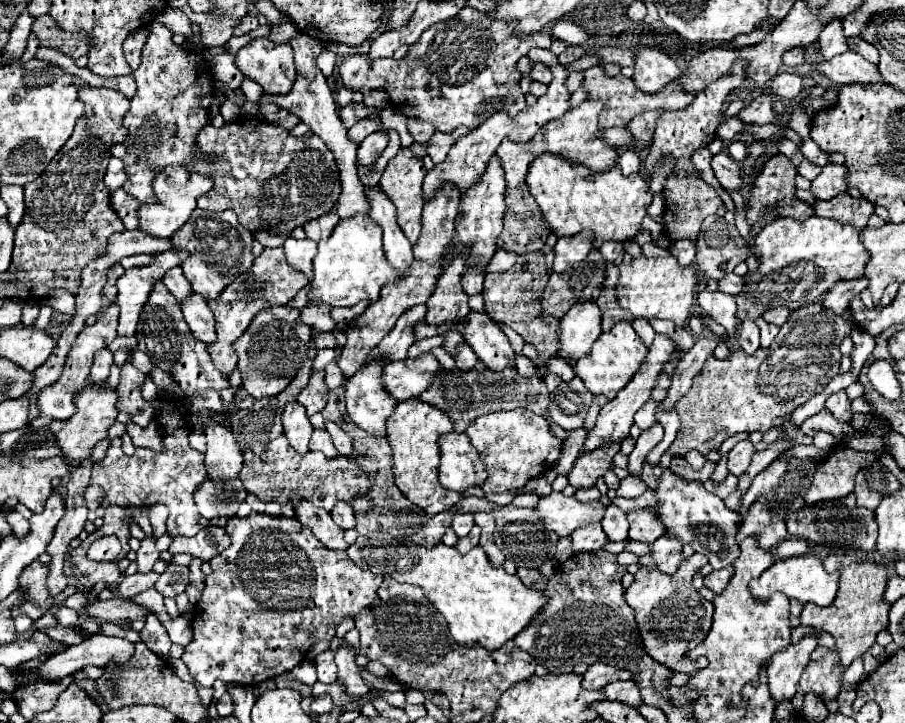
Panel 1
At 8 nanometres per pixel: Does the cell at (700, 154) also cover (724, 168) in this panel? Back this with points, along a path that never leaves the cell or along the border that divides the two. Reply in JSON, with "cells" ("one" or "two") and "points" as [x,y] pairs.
{"cells":"two","points":[[713,155],[711,157],[711,167],[713,167],[715,177],[723,186],[723,189],[729,192]]}

